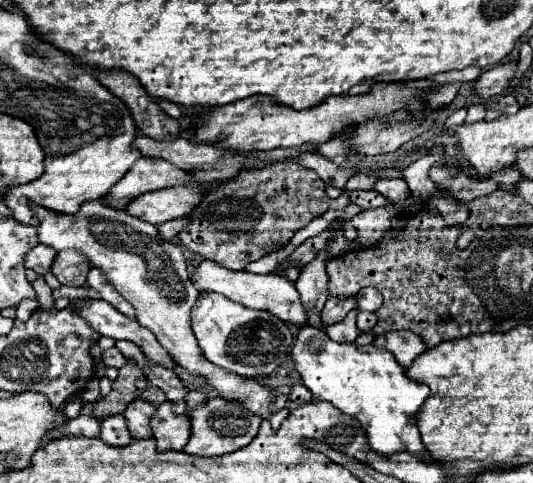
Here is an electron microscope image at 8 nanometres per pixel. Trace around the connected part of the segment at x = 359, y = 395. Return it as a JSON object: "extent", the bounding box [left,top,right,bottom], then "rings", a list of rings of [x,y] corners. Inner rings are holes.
{"extent":[292,328,436,466],"rings":[[[300,328],[298,338],[292,346],[292,358],[304,386],[316,396],[316,400],[332,402],[338,410],[354,416],[366,436],[372,452],[380,456],[392,456],[400,452],[416,454],[426,464],[436,466],[430,452],[420,440],[416,416],[430,396],[430,388],[406,376],[406,370],[394,360],[394,356],[372,344],[338,344],[318,328]]]}

